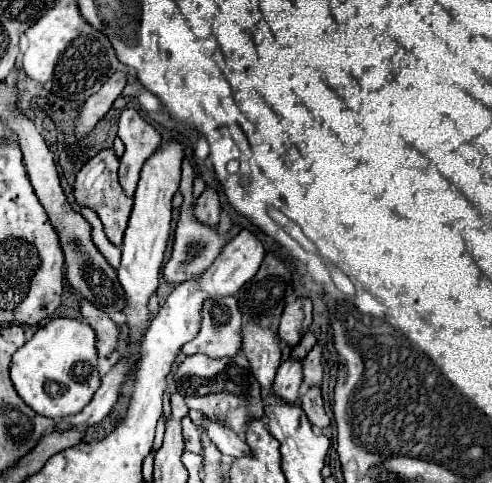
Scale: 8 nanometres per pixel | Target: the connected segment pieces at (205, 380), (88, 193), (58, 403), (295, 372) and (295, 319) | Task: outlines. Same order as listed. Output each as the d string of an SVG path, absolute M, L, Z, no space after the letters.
M200 353L190 355L182 361L174 379L188 409L202 411L210 417L210 421L224 423L224 427L230 427L238 435L244 435L250 421L264 419L260 383L254 379L250 363L242 353L232 359L210 359Z
M102 149L80 169L74 183L74 197L78 205L88 205L98 213L104 225L104 233L114 245L122 245L122 237L128 227L128 217L132 211L132 199L124 195L124 189L118 183L118 163L120 159L116 157L114 149Z
M52 319L14 353L10 377L18 395L44 417L62 419L82 411L100 387L96 369L96 335L92 327L80 319Z
M288 359L280 365L270 391L272 395L278 395L286 403L296 403L300 385L302 385L302 361Z
M296 299L294 303L284 307L280 319L280 331L278 331L280 341L284 341L288 347L294 347L308 331L310 323L312 323L312 301Z

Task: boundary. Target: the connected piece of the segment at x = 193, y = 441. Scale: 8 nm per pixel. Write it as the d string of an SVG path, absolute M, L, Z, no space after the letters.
M184 417L184 421L182 421L182 435L186 439L186 449L192 451L192 453L200 453L200 449L202 449L200 431L194 427L190 417Z

